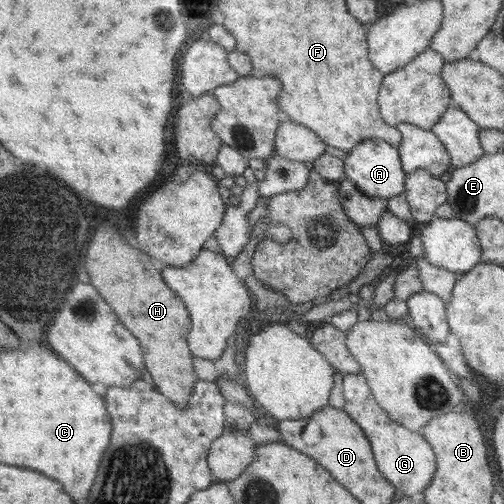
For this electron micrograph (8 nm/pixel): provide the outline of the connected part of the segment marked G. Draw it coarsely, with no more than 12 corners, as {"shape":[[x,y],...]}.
{"shape":[[362,373],[344,374],[344,412],[395,488],[421,494],[437,469],[420,432],[389,417]]}

